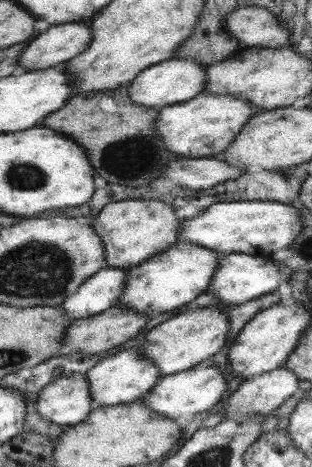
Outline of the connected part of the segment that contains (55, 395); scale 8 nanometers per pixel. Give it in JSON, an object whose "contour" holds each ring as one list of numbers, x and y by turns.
{"contour":[[73,373,51,380,37,392,35,408,42,418,62,428,83,422,94,408,87,375]]}

